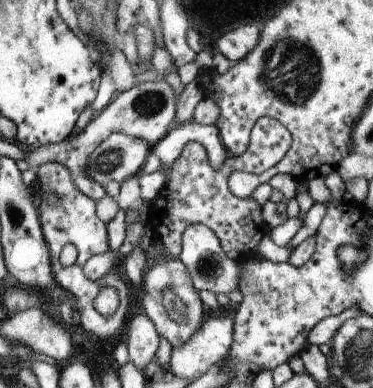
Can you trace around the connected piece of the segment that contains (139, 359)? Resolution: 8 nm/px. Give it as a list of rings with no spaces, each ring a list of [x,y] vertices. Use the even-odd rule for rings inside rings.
[[[132,314],[128,322],[128,352],[130,360],[144,372],[158,354],[160,334],[156,324],[146,314]]]

